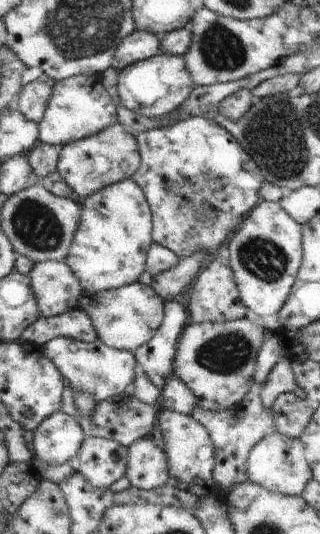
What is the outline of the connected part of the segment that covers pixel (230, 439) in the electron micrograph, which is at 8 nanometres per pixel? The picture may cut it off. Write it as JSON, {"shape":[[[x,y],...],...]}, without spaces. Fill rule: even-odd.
{"shape":[[[257,389],[248,392],[248,395],[236,406],[226,408],[222,412],[211,412],[196,407],[191,414],[201,426],[204,426],[214,444],[215,466],[213,480],[221,489],[228,488],[232,484],[240,484],[248,481],[246,474],[246,462],[252,448],[266,437],[266,432],[274,428],[274,414],[262,404],[262,398],[258,396]]]}

